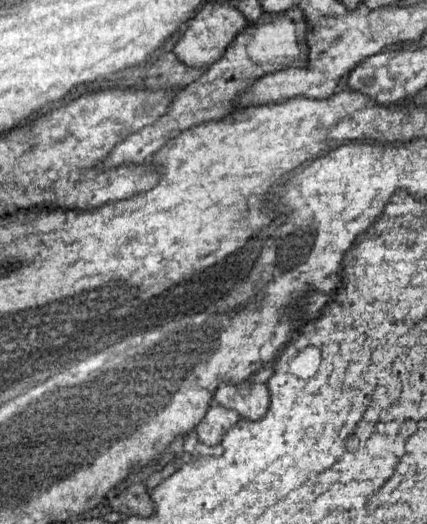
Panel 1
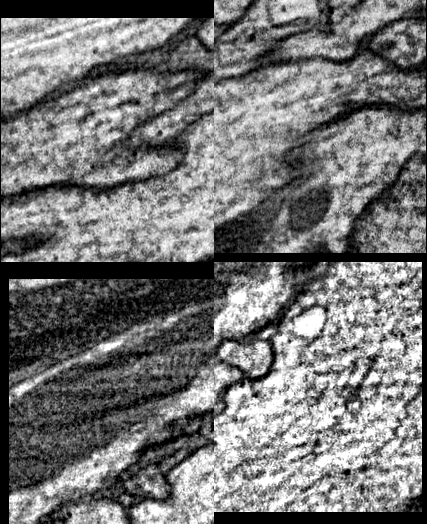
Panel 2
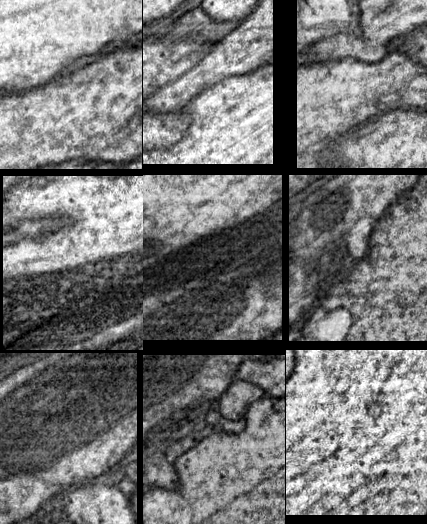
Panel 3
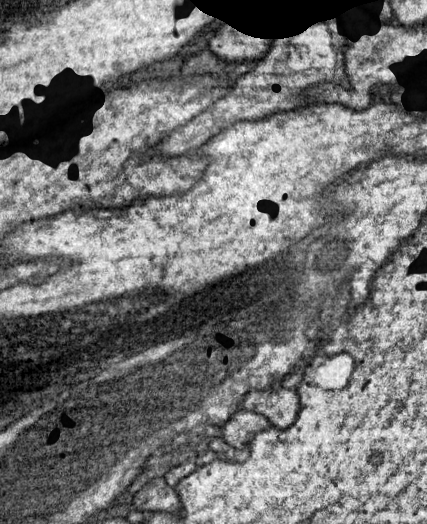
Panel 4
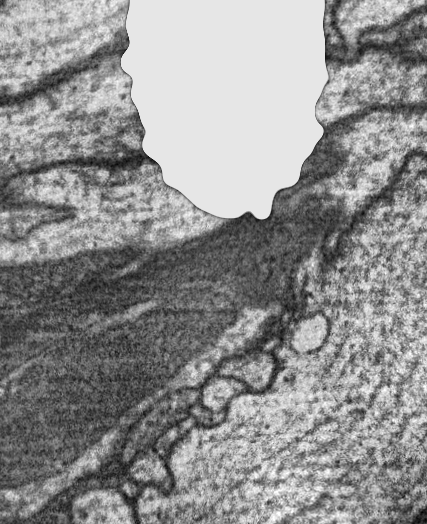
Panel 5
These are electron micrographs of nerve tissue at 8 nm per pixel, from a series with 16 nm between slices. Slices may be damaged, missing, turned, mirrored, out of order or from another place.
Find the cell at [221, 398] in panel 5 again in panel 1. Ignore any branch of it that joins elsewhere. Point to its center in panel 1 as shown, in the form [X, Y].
[217, 421]

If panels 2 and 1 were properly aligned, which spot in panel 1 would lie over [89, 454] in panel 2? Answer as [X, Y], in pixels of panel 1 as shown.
[74, 474]

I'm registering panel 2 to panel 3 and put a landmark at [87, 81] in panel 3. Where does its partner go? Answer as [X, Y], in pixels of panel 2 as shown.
[72, 105]

